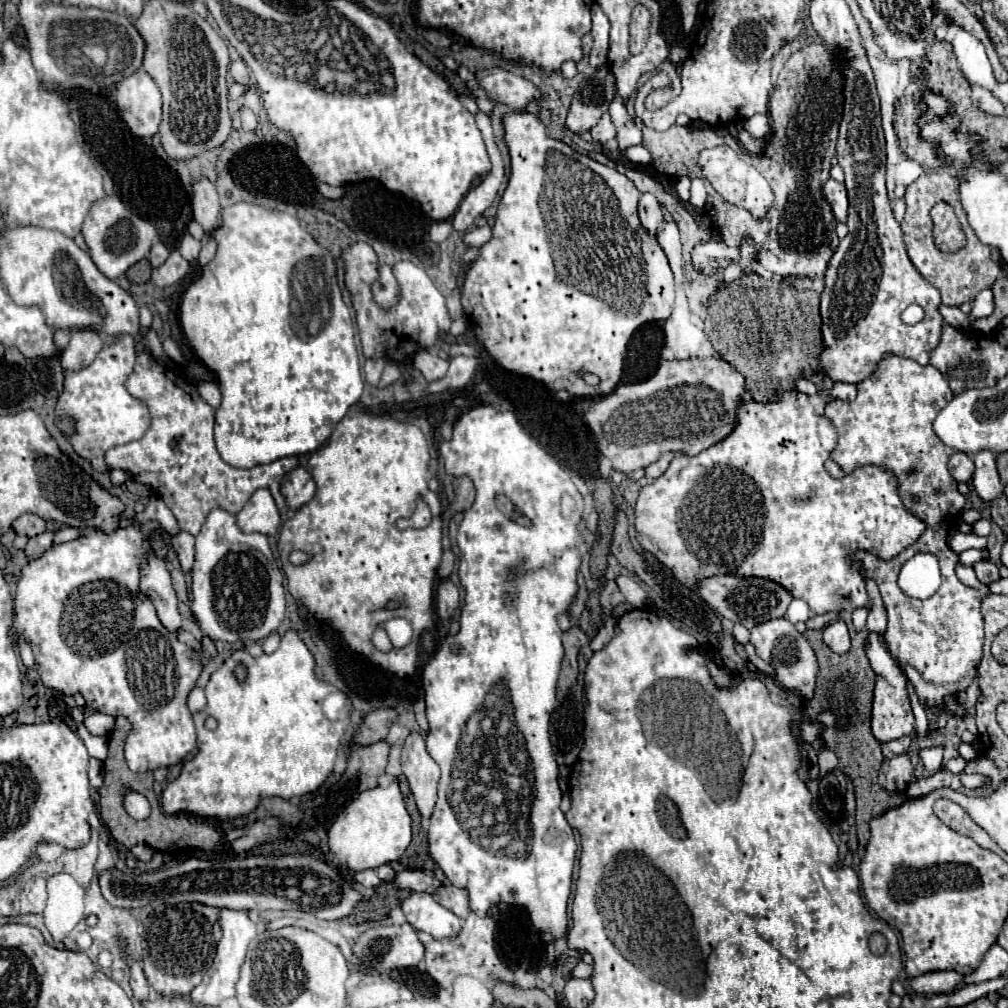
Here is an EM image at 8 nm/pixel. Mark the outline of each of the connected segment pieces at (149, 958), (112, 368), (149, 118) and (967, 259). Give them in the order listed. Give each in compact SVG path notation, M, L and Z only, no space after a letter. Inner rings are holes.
M169 905L167 909L153 909L153 913L143 921L145 931L143 931L143 941L145 947L141 949L143 957L143 971L147 975L149 985L163 997L179 997L187 995L193 987L197 987L213 963L215 957L215 947L221 939L221 929L219 929L219 909L207 907L207 905Z
M131 335L119 337L117 341L105 345L97 359L77 373L65 373L65 389L57 401L57 413L71 415L75 419L75 433L69 439L73 449L91 461L91 465L99 471L105 471L105 449L113 445L129 443L133 439L141 439L145 429L149 427L149 411L141 401L125 393L125 377L131 373L135 365L135 343Z
M139 69L115 89L117 107L137 137L153 137L161 123L161 93L155 81Z
M939 169L933 173L923 173L915 183L911 183L905 191L905 201L907 201L907 213L901 221L901 229L903 229L903 239L907 245L907 255L911 259L911 263L915 265L915 269L923 275L925 281L929 281L939 293L945 305L961 305L965 301L973 301L977 297L979 291L993 287L995 279L1001 273L999 263L993 261L991 257L991 247L983 245L979 241L979 237L975 235L975 231L971 229L965 209L961 207L961 199L959 199L959 173L953 173L951 169ZM937 201L947 201L953 205L955 213L959 215L965 235L967 235L967 245L963 249L959 249L957 253L941 253L935 245L933 245L933 235L931 235L931 221L929 221L929 211L931 205L935 205Z

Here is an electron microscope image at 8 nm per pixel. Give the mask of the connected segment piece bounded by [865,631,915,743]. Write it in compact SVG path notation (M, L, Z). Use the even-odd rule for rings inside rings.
M869 631L867 643L865 643L865 651L867 651L867 659L875 671L875 693L873 693L873 715L871 715L871 729L873 729L873 737L881 743L891 741L891 739L901 739L905 735L913 735L915 733L915 717L911 711L911 703L909 703L909 693L907 693L907 677L903 675L903 671L899 669L897 661L889 655L885 643L881 643L879 633Z

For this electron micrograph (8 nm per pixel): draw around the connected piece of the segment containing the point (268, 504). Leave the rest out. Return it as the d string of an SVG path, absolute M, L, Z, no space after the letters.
M257 489L245 507L237 513L237 525L243 533L263 533L273 537L279 531L281 517L267 489Z

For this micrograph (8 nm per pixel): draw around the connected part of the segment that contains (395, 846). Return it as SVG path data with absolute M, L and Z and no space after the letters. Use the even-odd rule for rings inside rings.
M397 781L387 787L375 787L351 801L337 821L329 827L329 851L351 871L377 869L397 861L411 843L411 819L405 809Z

